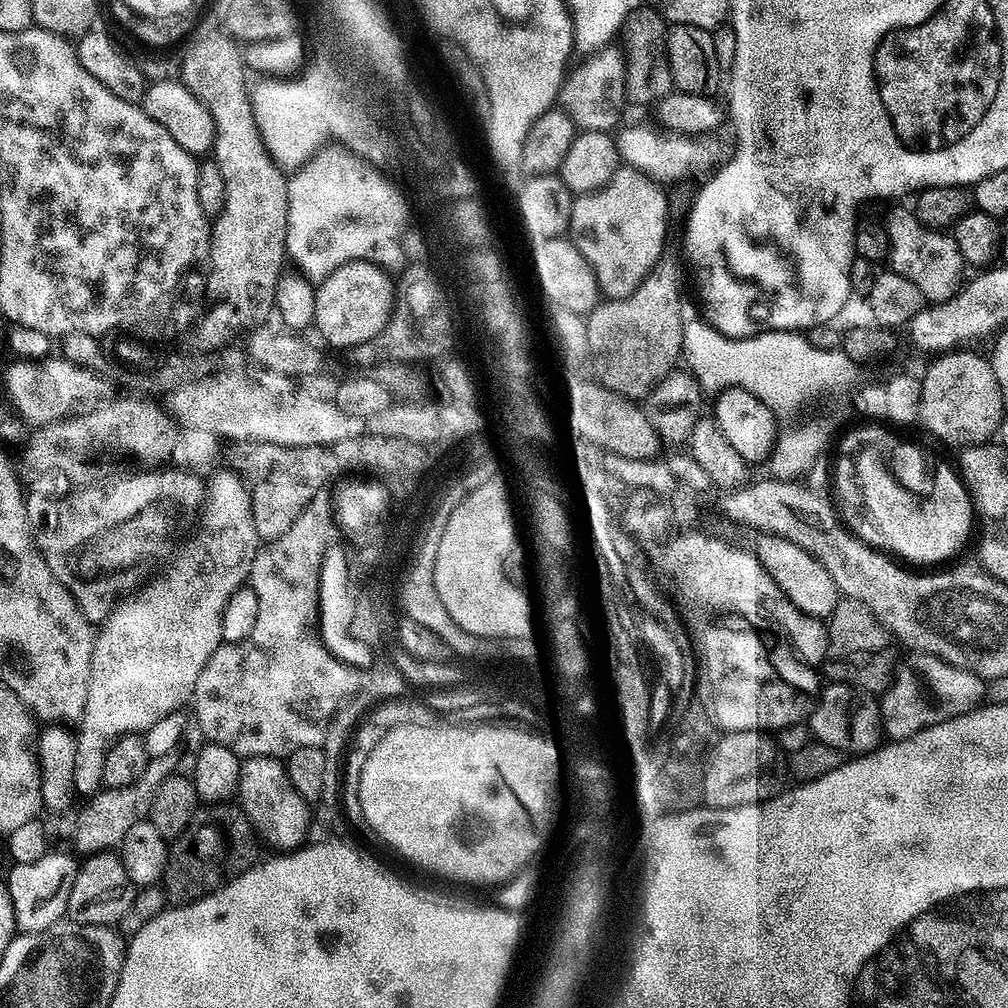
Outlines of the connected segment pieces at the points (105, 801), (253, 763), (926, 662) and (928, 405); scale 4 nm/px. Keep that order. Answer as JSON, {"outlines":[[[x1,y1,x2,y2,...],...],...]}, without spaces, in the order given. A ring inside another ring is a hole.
{"outlines":[[[175,751,154,758,149,757,143,770,137,773,135,779,126,786,105,787,90,796,84,802,85,806,78,816,74,832,74,842,77,848,75,851,85,856,96,852,111,851,119,847,126,836,126,831,147,817,156,788,177,771,178,760,176,757]],[[250,756,241,759,235,795,240,796,238,807,263,843,265,840,273,844,276,850,295,850,305,843,309,805,301,796,289,790,283,765,277,757]],[[925,652,909,656,912,657,905,664,903,661,897,667,891,686,879,701,884,736,889,741,908,740,938,722,958,718,981,707,986,696,986,684,979,676,937,656,928,656]],[[953,350,937,355,936,360,922,372,920,385,919,423,932,436,955,446,983,444,999,433,1000,423,1006,414,1002,390,987,355,979,356,972,350]]]}

